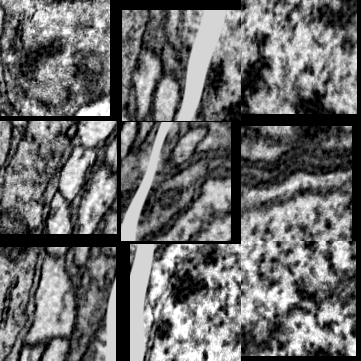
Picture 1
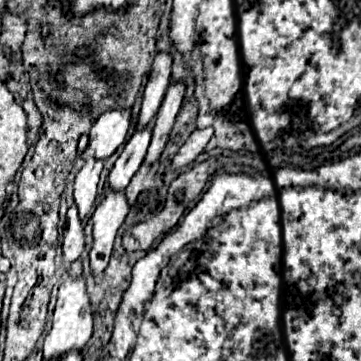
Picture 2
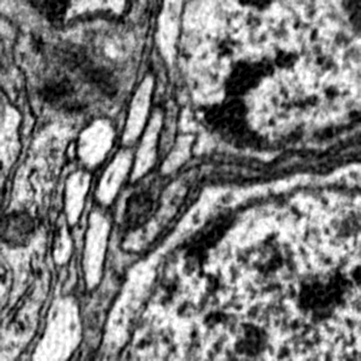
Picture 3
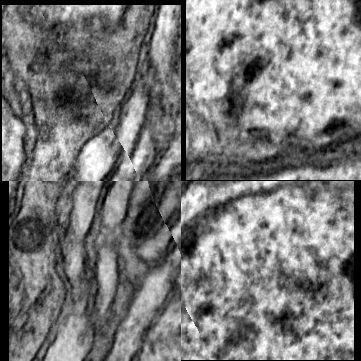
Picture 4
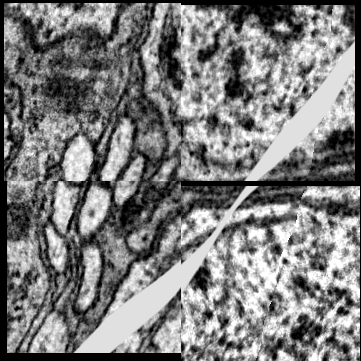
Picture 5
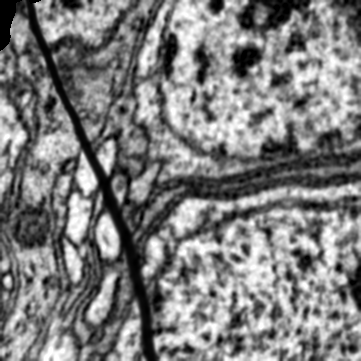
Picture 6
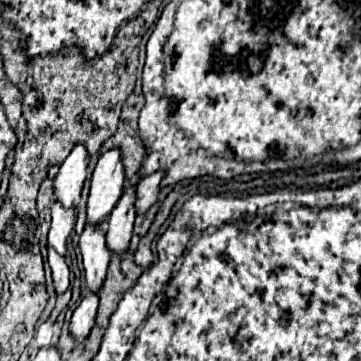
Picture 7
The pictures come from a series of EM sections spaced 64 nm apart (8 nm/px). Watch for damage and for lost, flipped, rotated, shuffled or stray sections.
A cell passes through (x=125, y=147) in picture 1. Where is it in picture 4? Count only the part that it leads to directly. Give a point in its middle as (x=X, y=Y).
(x=117, y=201)

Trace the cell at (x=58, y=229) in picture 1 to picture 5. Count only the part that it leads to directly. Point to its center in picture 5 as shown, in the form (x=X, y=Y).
(x=57, y=247)

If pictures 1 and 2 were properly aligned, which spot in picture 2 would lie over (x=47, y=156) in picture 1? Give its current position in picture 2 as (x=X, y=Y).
(x=64, y=161)

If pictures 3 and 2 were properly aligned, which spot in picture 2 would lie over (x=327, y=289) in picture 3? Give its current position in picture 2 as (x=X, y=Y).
(x=316, y=291)

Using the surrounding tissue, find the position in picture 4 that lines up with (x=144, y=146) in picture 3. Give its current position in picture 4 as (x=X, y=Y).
(x=142, y=144)

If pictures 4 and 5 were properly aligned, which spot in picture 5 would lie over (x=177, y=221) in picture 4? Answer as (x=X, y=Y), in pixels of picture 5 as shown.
(x=172, y=225)

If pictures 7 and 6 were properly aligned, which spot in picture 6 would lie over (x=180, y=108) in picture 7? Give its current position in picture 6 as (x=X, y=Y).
(x=170, y=110)

